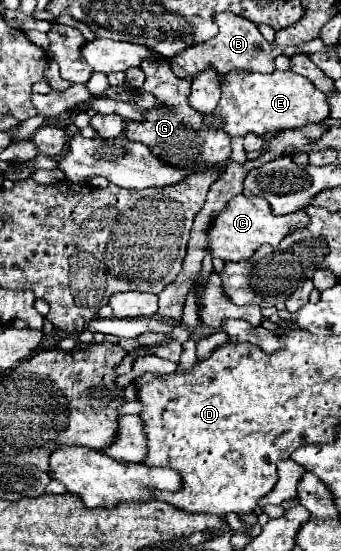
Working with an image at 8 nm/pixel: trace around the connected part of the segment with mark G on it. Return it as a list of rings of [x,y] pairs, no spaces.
[[[144,58],[140,68],[146,74],[146,80],[138,88],[138,94],[152,94],[160,106],[148,108],[148,110],[136,108],[144,116],[144,120],[138,122],[138,120],[124,118],[126,130],[122,136],[132,142],[140,142],[140,144],[148,146],[156,158],[160,158],[162,162],[166,162],[174,168],[198,172],[206,166],[226,162],[230,158],[230,136],[226,136],[218,128],[206,126],[204,114],[198,112],[196,108],[190,108],[188,96],[190,96],[192,78],[190,76],[186,76],[186,78],[174,76],[174,72],[170,70],[166,60]]]

